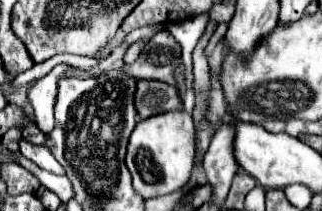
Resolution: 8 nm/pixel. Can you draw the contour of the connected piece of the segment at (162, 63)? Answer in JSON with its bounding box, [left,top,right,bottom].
[122,30,180,84]

